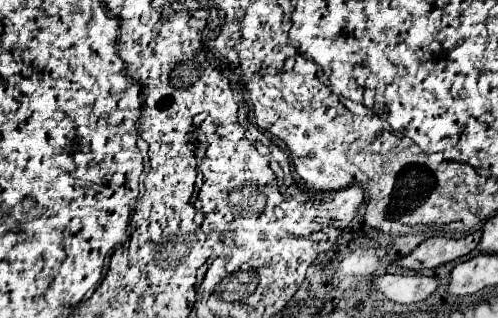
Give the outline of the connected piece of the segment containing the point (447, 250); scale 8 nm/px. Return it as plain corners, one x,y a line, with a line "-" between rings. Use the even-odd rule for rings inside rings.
481,231
469,233
463,239
445,239
445,237
431,237
425,243
421,243
411,255
401,257
397,263
407,269
433,269
439,265
445,265
449,261
455,261
463,255
469,255
481,239

